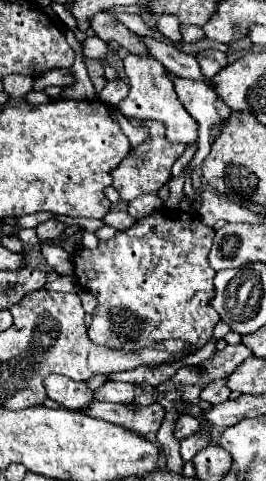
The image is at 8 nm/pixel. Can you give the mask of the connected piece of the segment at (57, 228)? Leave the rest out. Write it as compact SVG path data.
M51 219L51 221L41 223L35 231L37 231L37 237L39 237L39 239L45 239L45 241L47 241L47 239L57 239L57 237L61 237L67 227L69 227L69 225L61 223L61 221L57 221L57 219Z

